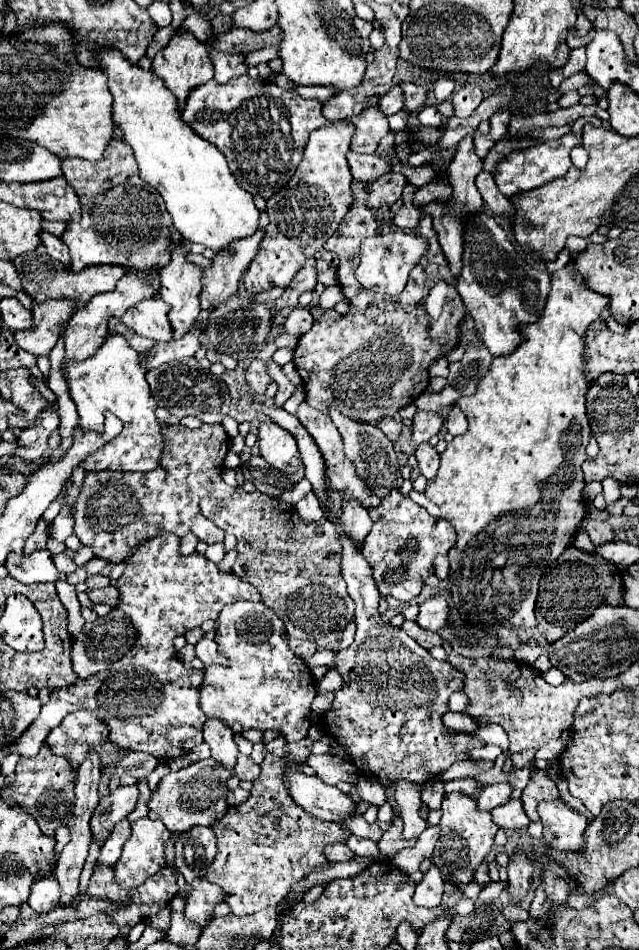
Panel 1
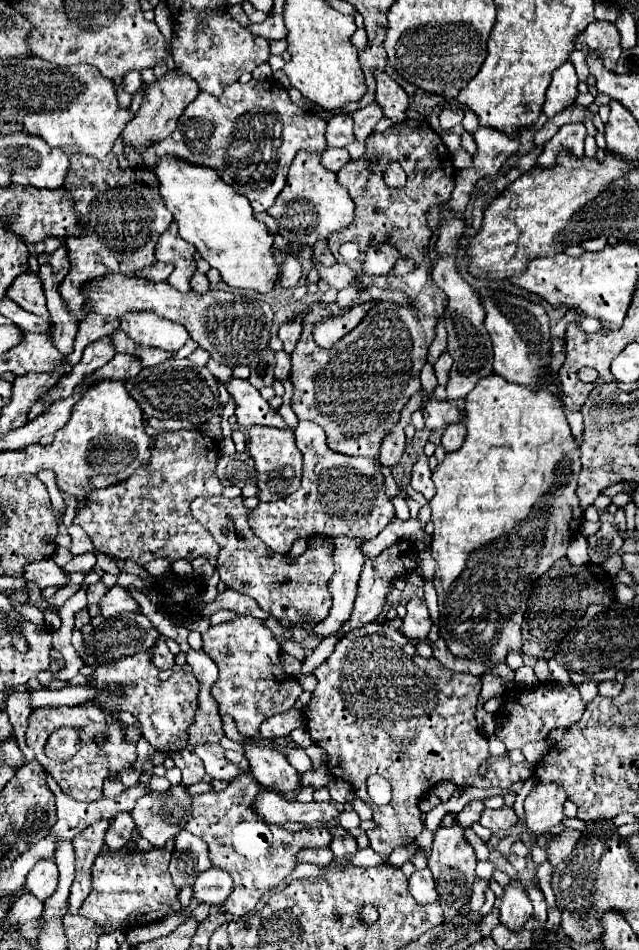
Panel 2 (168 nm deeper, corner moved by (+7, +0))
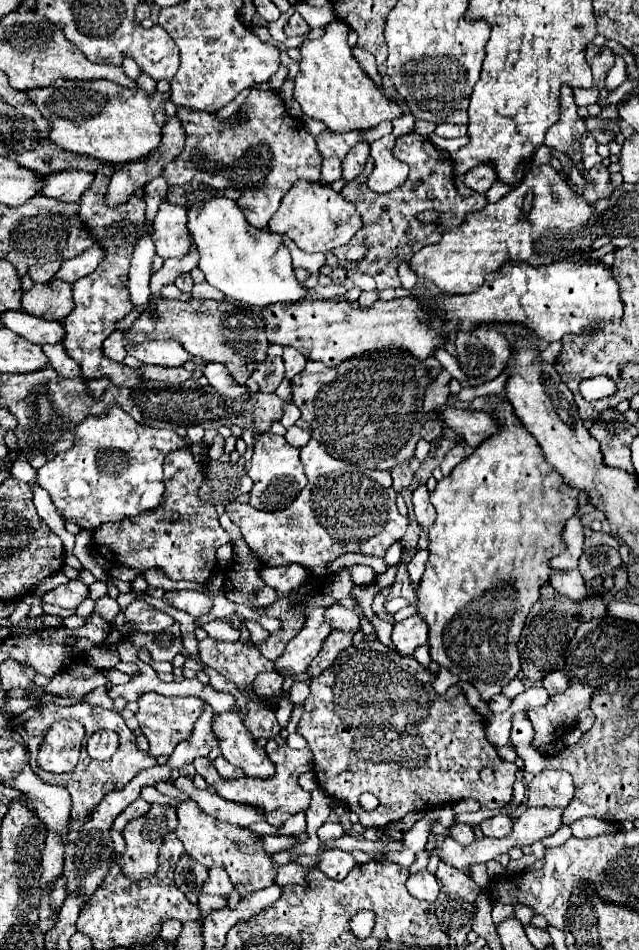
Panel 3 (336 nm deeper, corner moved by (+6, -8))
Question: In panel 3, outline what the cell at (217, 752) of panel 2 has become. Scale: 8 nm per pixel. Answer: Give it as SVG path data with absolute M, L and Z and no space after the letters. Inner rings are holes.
M278 746L276 750L272 750L272 762L276 766L276 776L272 776L272 778L248 778L248 776L244 776L244 778L238 778L238 780L222 778L218 774L218 770L214 768L214 764L210 762L210 758L206 758L206 756L196 758L194 766L196 766L196 772L206 780L206 784L216 788L216 792L222 798L232 800L232 802L262 806L266 822L270 822L272 826L282 826L292 814L304 812L310 806L310 792L300 788L298 776L302 772L308 772L308 770L314 768L312 766L312 752L308 748L294 750L294 748L288 748L288 746Z

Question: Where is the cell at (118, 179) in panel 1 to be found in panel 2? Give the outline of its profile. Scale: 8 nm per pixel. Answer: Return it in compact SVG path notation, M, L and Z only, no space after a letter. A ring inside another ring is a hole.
M113 152L107 154L105 160L73 154L65 188L73 196L81 236L65 240L71 258L71 272L61 282L59 294L71 316L75 316L77 322L83 322L89 314L87 298L81 294L83 286L107 274L135 276L145 266L155 264L157 238L169 228L173 216L167 206L163 206L163 196L159 194L159 182L155 182L155 176L143 168L141 174L139 170L123 172Z

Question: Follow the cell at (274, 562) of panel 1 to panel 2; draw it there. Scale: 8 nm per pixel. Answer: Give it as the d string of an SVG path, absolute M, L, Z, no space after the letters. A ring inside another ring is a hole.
M211 496L211 498L195 498L191 502L191 514L215 536L219 546L223 546L217 558L221 582L235 592L255 598L265 612L269 612L277 620L287 618L293 626L297 624L303 626L303 620L307 624L313 624L327 618L331 610L331 594L327 582L329 576L333 574L331 538L323 536L311 538L307 552L295 558L293 564L289 564L283 554L275 554L251 532L247 522L249 510L241 504L241 500L243 500L241 496L233 500L223 496Z

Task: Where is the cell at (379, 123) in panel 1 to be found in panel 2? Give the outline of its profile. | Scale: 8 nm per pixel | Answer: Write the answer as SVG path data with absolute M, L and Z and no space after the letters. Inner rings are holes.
M337 114L327 122L327 146L335 146L335 148L343 148L349 142L355 142L353 136L353 120L349 114Z

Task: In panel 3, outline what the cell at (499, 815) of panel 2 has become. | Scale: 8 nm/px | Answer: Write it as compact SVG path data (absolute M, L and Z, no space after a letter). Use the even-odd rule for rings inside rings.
M506 814L488 818L480 824L480 830L484 832L484 836L492 836L492 838L502 838L512 830L512 820Z

